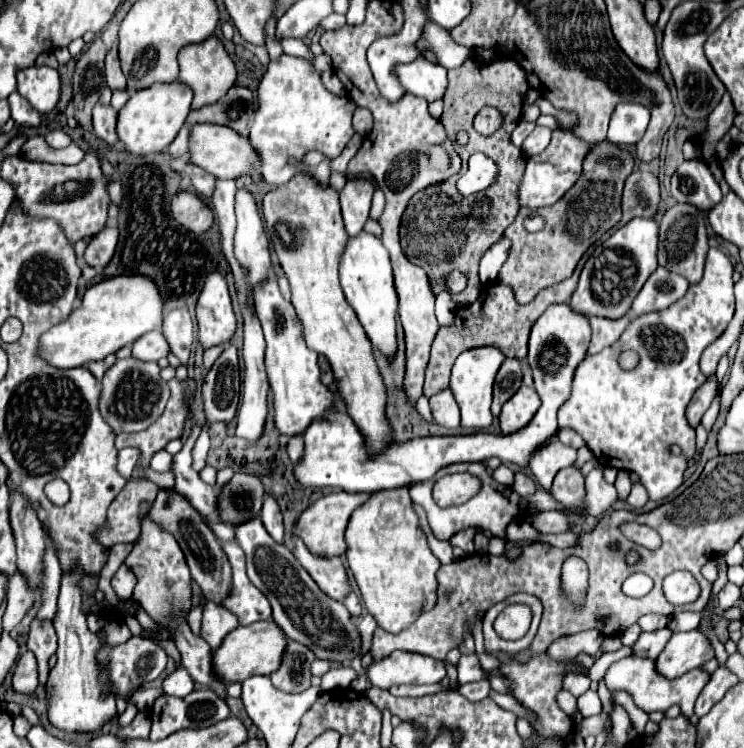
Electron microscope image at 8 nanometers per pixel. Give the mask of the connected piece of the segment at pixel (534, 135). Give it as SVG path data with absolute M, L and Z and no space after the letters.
M537 126L537 128L529 134L529 138L525 140L523 152L525 152L527 156L533 156L533 154L543 152L543 150L549 146L549 142L551 142L551 134L553 134L553 130L543 128L543 126Z

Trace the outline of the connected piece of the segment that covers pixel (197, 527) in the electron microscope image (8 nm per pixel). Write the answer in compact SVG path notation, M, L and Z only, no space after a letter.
M159 490L147 518L153 518L153 522L157 522L161 528L165 528L165 530L169 530L169 534L173 534L173 538L181 546L181 550L185 554L185 560L191 568L191 576L201 586L205 598L213 600L213 602L221 602L221 598L229 592L229 586L231 586L229 584L231 568L229 568L229 562L227 562L225 554L221 552L219 540L213 536L213 532L205 524L203 516L199 516L189 506L189 502L183 496L179 496L177 492L169 494L165 490Z

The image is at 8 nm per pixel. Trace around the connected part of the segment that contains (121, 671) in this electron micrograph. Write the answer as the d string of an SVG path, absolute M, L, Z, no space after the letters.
M133 636L125 644L113 648L109 658L111 682L115 692L121 692L125 698L143 682L155 680L167 664L167 652L155 636Z

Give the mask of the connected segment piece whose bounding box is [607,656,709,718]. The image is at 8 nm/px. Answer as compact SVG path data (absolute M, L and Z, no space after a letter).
M635 656L621 658L619 662L611 664L609 670L607 670L607 688L609 690L627 690L627 692L631 692L635 704L641 710L655 712L655 710L667 710L669 706L679 704L681 706L681 714L687 716L687 718L693 714L695 698L703 690L705 682L709 682L709 674L701 672L699 668L691 670L689 674L683 674L681 678L667 680L667 678L657 674L653 660L643 660L643 658L635 658Z

